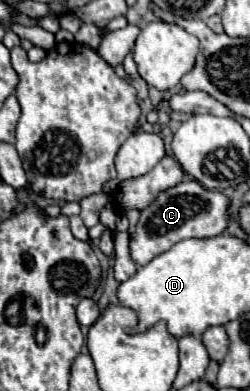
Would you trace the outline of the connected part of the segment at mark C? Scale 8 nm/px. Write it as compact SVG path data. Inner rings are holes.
M191 178L169 188L167 192L161 192L159 198L141 212L135 236L129 244L133 262L147 264L155 256L169 250L173 244L187 238L211 238L223 234L229 224L227 210L229 210L229 198L223 192L207 190L203 188L203 184Z

